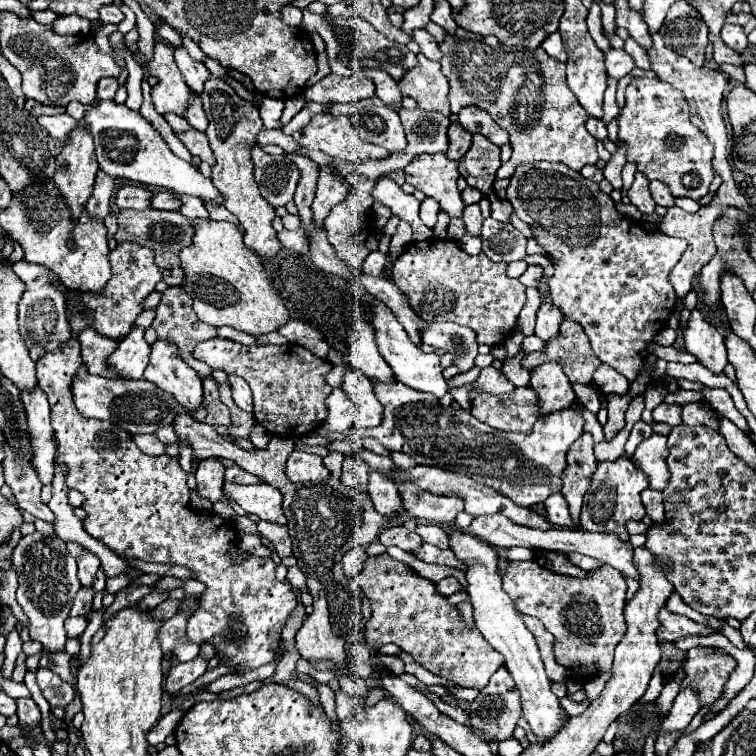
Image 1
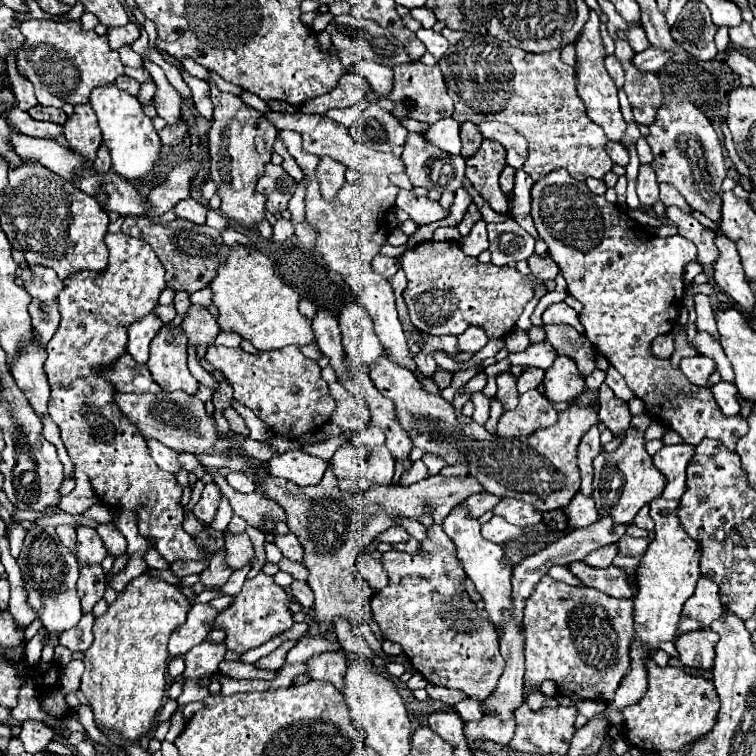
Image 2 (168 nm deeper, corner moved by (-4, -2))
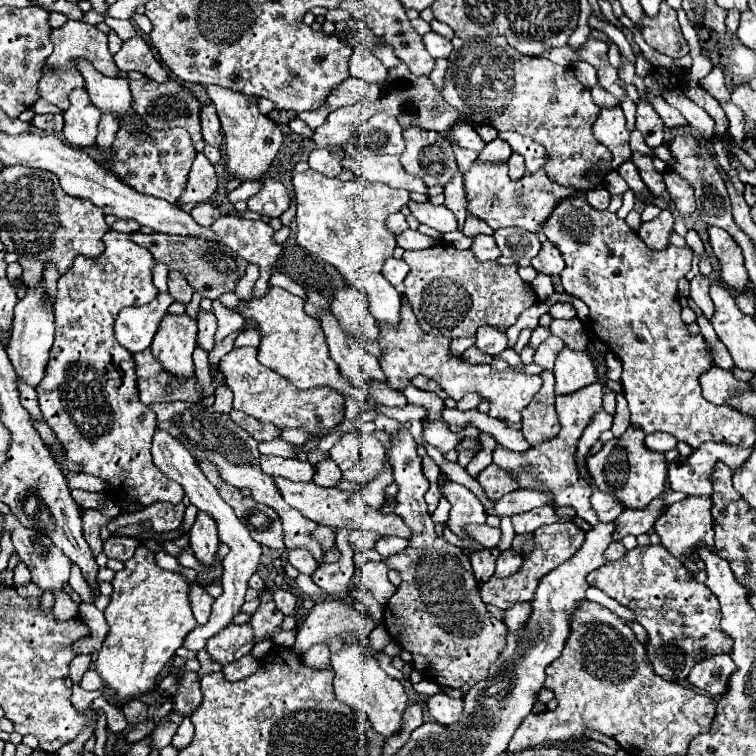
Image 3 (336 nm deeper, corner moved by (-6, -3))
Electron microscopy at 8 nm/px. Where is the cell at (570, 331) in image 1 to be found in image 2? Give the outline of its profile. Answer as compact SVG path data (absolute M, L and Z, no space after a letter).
M545 325L547 341L557 349L559 355L569 355L575 359L583 377L595 371L595 347L589 339L569 325Z

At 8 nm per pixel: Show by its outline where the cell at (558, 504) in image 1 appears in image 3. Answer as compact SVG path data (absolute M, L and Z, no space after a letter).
M595 490L591 494L589 502L591 502L591 506L601 522L613 522L615 516L619 516L619 512L623 512L623 504L615 496L599 492L599 490Z

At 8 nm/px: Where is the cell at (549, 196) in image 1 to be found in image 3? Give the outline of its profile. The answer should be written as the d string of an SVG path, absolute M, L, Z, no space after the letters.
M581 194L559 200L541 230L547 240L559 248L565 260L565 270L561 272L561 284L565 292L577 296L589 306L589 324L593 336L607 344L609 352L613 352L623 364L621 382L631 410L631 424L639 426L647 434L673 434L691 448L697 448L707 440L751 448L755 444L755 420L751 420L751 416L743 416L743 412L735 412L735 408L715 406L701 394L697 378L711 368L711 356L703 336L691 336L687 332L687 326L681 320L681 306L677 302L677 282L691 270L691 248L669 244L665 250L651 250L623 218L609 210L599 212L591 208L591 204L587 204L585 196Z

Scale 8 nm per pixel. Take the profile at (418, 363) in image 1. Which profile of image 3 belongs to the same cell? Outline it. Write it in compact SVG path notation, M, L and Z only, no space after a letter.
M305 170L301 174L293 176L293 186L295 186L295 198L297 198L297 242L301 248L305 248L309 254L325 260L327 264L335 266L341 276L345 278L347 284L355 288L363 288L369 294L369 304L371 304L371 314L385 324L399 324L399 308L401 308L401 296L399 292L383 278L381 266L383 260L393 256L395 250L395 234L385 228L385 220L389 214L399 212L401 206L409 202L409 192L401 188L391 188L387 184L379 182L369 182L365 176L357 176L355 180L341 182L339 178L325 178L323 174L315 170Z

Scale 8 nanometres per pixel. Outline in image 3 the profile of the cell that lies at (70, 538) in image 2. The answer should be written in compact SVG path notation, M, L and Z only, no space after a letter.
M71 564L71 578L69 578L69 584L71 584L71 588L81 596L83 602L93 602L91 588L89 588L89 584L85 582L85 578L81 576L81 570L79 570L77 564Z

